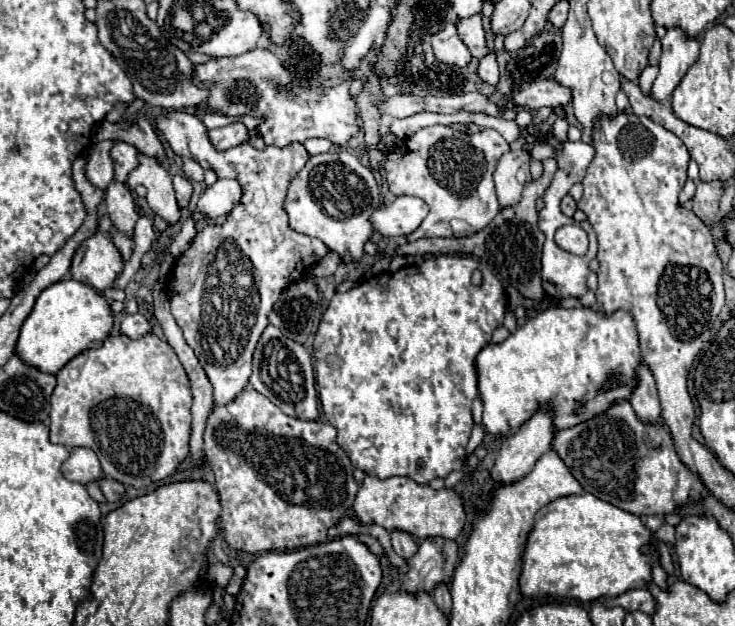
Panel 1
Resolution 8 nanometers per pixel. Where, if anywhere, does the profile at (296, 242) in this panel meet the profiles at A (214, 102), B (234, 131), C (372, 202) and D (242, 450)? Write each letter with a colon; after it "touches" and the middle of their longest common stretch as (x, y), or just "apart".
A: touches (284, 146)
B: touches (223, 150)
C: touches (287, 216)
D: touches (232, 399)

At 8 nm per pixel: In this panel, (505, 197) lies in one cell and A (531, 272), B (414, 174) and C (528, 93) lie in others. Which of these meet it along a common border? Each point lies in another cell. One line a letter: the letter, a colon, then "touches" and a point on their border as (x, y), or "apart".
A: touches (520, 197)
B: touches (493, 180)
C: apart

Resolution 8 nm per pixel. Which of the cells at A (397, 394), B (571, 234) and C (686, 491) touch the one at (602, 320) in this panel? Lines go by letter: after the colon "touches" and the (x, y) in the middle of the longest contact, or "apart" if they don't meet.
A: touches (477, 370)
B: apart
C: touches (596, 415)

